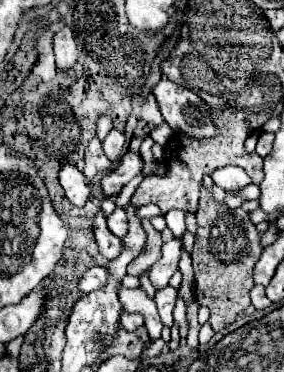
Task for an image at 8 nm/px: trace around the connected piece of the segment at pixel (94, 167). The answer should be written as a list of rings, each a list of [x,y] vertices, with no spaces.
[[[92,139],[86,147],[86,155],[84,155],[84,175],[88,179],[108,173],[112,169],[112,161],[104,155],[100,139]]]

